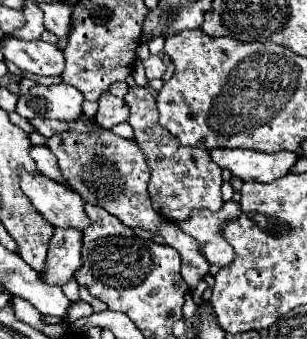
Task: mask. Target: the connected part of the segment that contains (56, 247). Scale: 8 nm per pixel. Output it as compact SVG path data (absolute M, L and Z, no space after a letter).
M56 229L50 245L48 259L44 271L40 271L40 279L52 285L64 285L74 279L74 273L80 269L80 247L82 233L76 229Z

